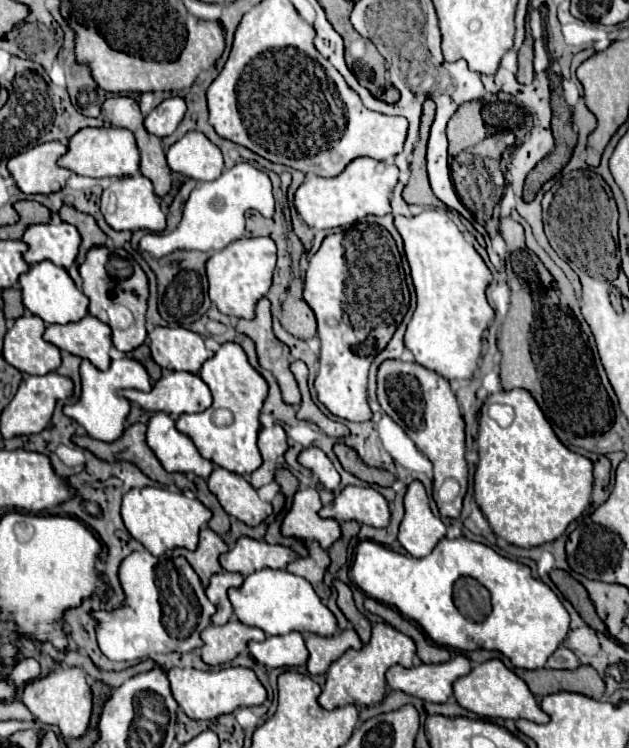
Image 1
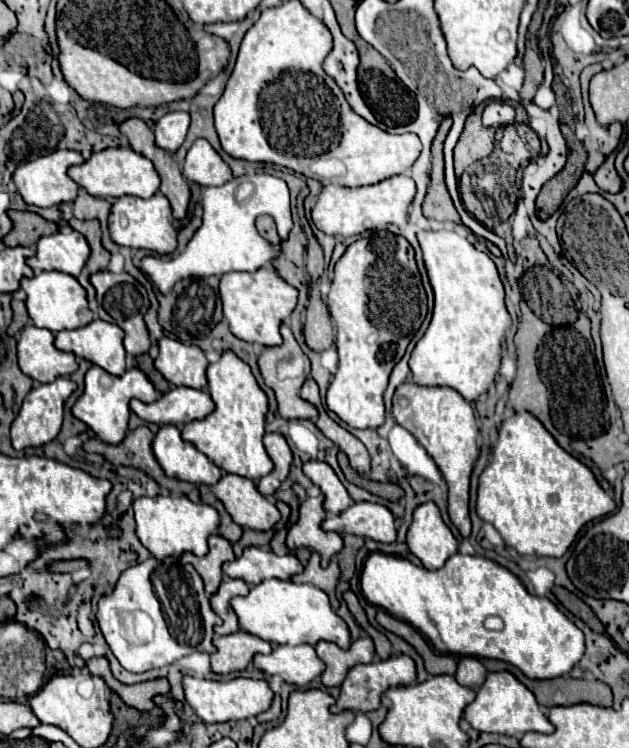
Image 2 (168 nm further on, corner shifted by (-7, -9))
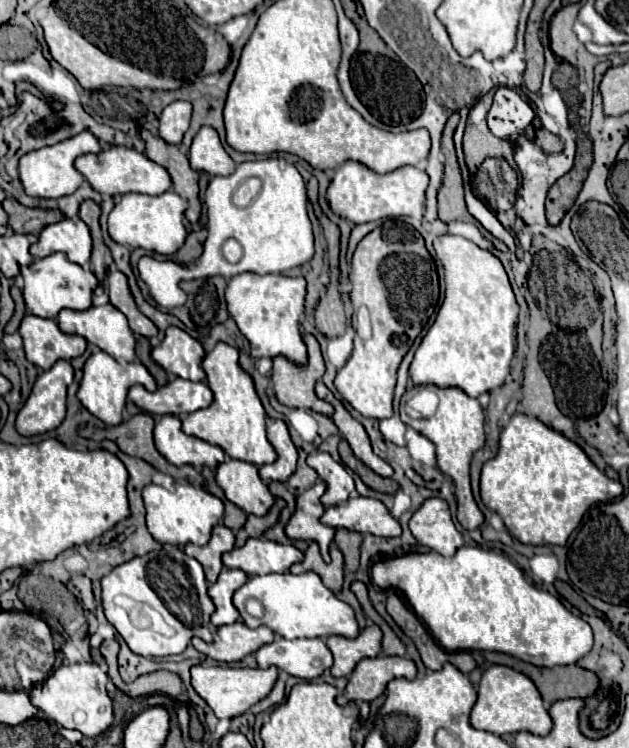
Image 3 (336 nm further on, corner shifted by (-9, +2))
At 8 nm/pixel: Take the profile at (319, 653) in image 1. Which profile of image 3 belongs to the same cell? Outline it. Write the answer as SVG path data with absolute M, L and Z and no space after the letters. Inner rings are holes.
M374 624L364 628L358 638L330 636L326 644L334 654L332 674L348 676L362 658L376 658L382 652L382 630Z

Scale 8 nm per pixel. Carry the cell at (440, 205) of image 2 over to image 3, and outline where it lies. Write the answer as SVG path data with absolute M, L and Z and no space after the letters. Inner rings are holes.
M454 112L444 128L442 134L442 152L446 156L446 172L444 172L444 182L442 188L438 192L438 214L440 220L444 220L446 224L452 220L464 220L464 222L472 222L474 226L482 228L476 218L466 210L466 202L464 202L464 184L462 184L462 172L460 172L460 164L456 158L456 148L454 148L454 130L458 126L460 116Z

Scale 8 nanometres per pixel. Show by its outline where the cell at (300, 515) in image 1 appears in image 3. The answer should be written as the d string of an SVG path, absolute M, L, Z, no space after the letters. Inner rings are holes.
M314 484L306 492L302 492L296 500L296 512L286 524L286 536L292 540L312 540L318 542L324 560L330 560L328 548L334 540L334 530L320 522L324 514L324 506L320 504L320 496L324 494L326 484Z

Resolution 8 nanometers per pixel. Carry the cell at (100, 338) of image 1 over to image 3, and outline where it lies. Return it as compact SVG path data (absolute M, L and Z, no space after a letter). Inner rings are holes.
M112 304L90 306L88 310L70 310L70 308L64 308L58 314L58 326L66 334L78 334L78 336L86 338L90 344L94 344L100 350L108 352L118 362L134 362L136 360L136 354L134 354L134 344L136 344L134 334L132 334L132 330L128 326L126 316L118 308L114 308Z

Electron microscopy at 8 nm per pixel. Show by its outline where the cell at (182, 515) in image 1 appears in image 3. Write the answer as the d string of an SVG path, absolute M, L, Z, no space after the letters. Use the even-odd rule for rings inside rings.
M174 482L174 490L166 490L164 486L148 484L142 492L146 506L146 524L154 540L160 544L208 544L212 528L222 520L224 506L222 502L210 494L208 490L194 488L192 484Z

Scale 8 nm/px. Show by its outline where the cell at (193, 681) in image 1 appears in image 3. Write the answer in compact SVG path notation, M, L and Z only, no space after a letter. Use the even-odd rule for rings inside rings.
M194 666L192 668L192 686L194 690L210 704L210 708L216 712L218 718L236 718L244 714L248 708L252 708L256 702L266 698L270 690L274 688L278 678L278 670L274 666L260 670L260 668L230 668L230 666Z

